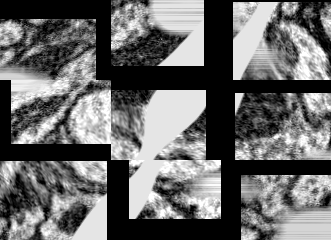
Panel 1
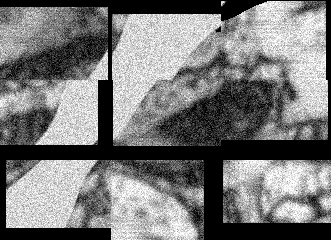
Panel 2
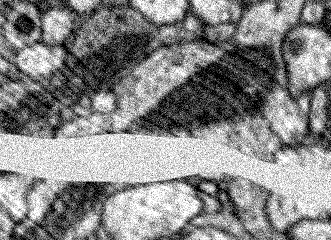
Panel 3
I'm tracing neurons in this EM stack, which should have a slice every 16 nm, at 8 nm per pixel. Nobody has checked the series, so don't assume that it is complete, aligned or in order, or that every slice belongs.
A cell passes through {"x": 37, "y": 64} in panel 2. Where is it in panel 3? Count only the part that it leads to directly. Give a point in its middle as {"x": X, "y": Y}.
{"x": 108, "y": 44}

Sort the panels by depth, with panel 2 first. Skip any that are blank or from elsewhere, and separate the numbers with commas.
2, 3, 1

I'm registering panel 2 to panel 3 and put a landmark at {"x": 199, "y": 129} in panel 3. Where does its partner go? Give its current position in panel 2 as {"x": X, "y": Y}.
{"x": 187, "y": 187}

